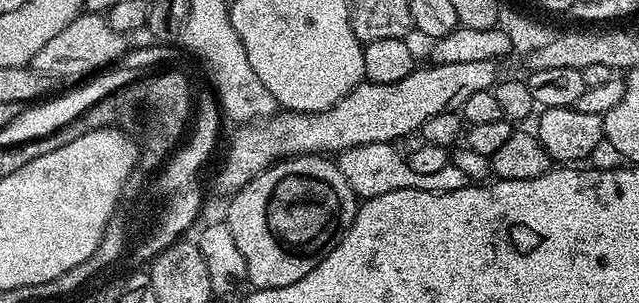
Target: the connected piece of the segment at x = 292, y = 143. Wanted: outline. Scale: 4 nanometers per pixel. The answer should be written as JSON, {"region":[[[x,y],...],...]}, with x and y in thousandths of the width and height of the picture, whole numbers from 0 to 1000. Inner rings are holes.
{"region":[[[737,198],[736,205],[692,205],[670,211],[660,224],[649,224],[631,264],[618,264],[618,277],[587,277],[571,264],[554,290],[548,310],[537,317],[518,356],[502,363],[498,376],[468,376],[463,370],[435,370],[419,396],[404,396],[369,419],[365,459],[352,495],[352,538],[340,561],[340,627],[351,647],[372,640],[380,617],[399,581],[421,558],[429,535],[448,515],[469,515],[474,508],[520,512],[523,502],[548,495],[557,482],[593,475],[595,469],[620,472],[621,455],[634,455],[638,442],[651,446],[659,416],[674,383],[687,383],[695,363],[720,366],[725,343],[743,304],[770,297],[773,271],[779,267],[779,208],[762,198]]]}

